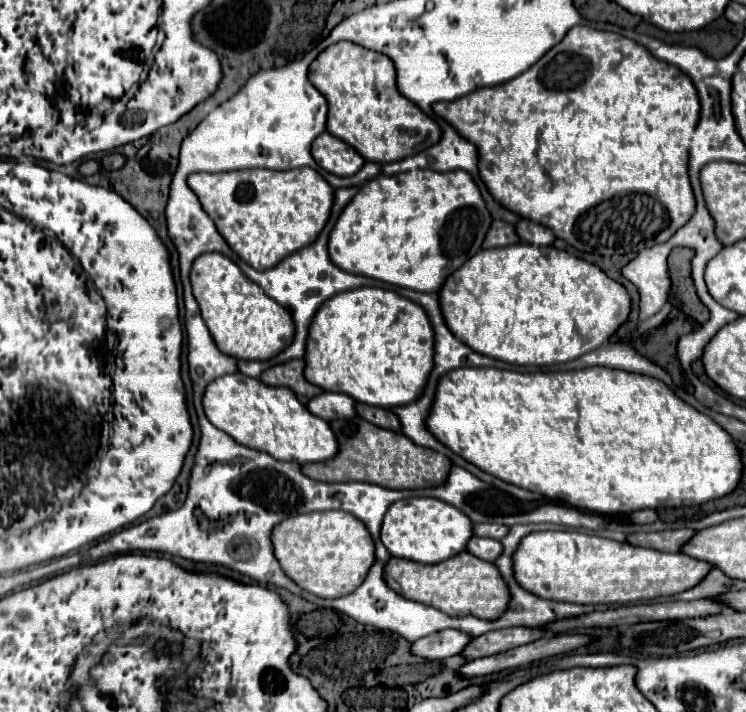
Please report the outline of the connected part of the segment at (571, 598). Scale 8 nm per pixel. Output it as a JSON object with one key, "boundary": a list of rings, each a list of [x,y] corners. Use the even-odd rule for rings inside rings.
{"boundary":[[[540,531],[526,535],[514,551],[514,577],[522,589],[550,601],[586,603],[586,605],[624,605],[648,601],[654,597],[670,597],[680,591],[692,589],[712,569],[710,563],[696,561],[684,553],[662,553],[656,549],[634,547],[596,535],[568,533],[568,531]]]}

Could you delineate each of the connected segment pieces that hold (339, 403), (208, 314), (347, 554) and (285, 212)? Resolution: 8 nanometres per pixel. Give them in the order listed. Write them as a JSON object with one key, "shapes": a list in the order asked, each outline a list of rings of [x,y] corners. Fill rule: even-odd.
{"shapes":[[[[320,393],[314,399],[310,399],[310,403],[306,405],[310,413],[314,413],[316,417],[324,419],[324,421],[332,421],[332,419],[350,419],[356,415],[356,411],[352,411],[354,407],[354,399],[350,399],[344,393]]],[[[204,253],[194,259],[190,271],[194,299],[216,347],[246,361],[266,361],[292,343],[292,319],[284,307],[264,295],[228,257],[220,253]]],[[[314,511],[288,517],[272,529],[270,539],[282,571],[296,581],[300,589],[316,597],[336,599],[352,593],[376,561],[368,529],[344,511]]],[[[314,169],[192,173],[188,187],[196,193],[202,209],[216,223],[230,249],[256,269],[274,267],[284,255],[298,251],[304,243],[312,243],[324,229],[334,201],[334,189]]]]}

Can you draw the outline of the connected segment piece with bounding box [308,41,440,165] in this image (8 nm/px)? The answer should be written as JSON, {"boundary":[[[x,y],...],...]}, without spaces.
{"boundary":[[[350,41],[326,47],[308,69],[310,83],[328,99],[326,131],[352,145],[366,161],[392,163],[440,139],[440,127],[396,89],[394,63]]]}

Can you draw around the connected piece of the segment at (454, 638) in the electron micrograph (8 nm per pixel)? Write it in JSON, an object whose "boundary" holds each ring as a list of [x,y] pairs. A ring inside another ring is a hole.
{"boundary":[[[446,629],[446,631],[438,631],[434,635],[414,641],[410,651],[424,659],[446,659],[452,655],[458,655],[458,651],[462,651],[468,641],[470,641],[468,635]]]}

